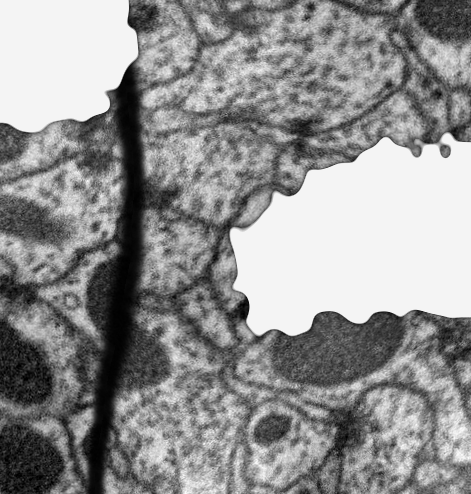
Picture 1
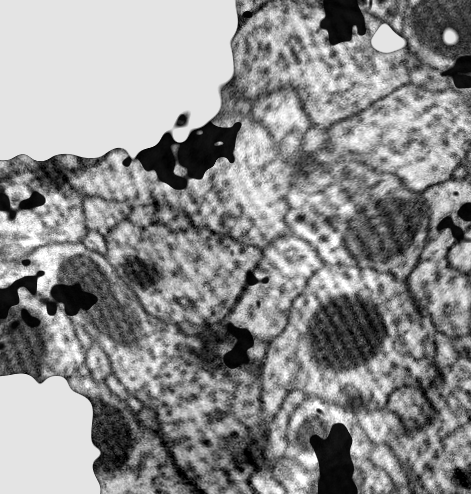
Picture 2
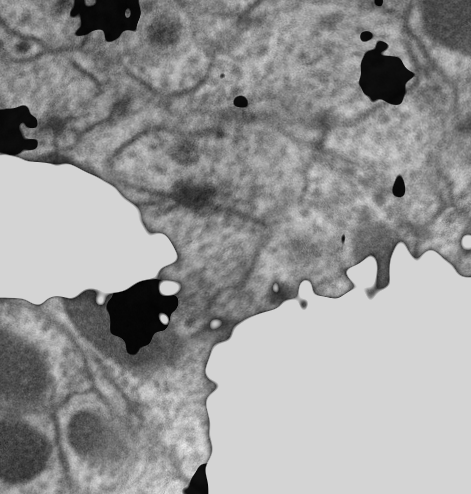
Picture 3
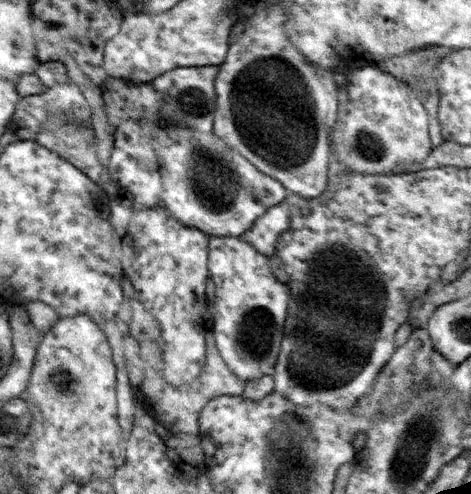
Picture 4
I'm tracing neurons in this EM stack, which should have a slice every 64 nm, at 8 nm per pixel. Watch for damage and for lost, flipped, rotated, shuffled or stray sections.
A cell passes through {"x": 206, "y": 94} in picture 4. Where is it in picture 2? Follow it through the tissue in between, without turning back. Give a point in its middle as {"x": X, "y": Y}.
{"x": 361, "y": 223}

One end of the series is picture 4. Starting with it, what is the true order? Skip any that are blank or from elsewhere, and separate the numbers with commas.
4, 1, 3, 2

